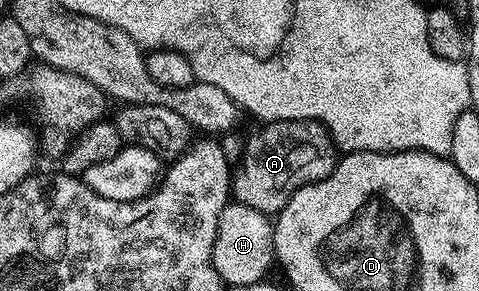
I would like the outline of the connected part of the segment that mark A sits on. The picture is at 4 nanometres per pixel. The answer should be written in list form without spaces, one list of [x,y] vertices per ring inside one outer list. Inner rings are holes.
[[[268,121],[246,138],[243,157],[233,173],[233,197],[253,211],[278,215],[301,187],[335,170],[337,146],[326,125],[317,121]]]

